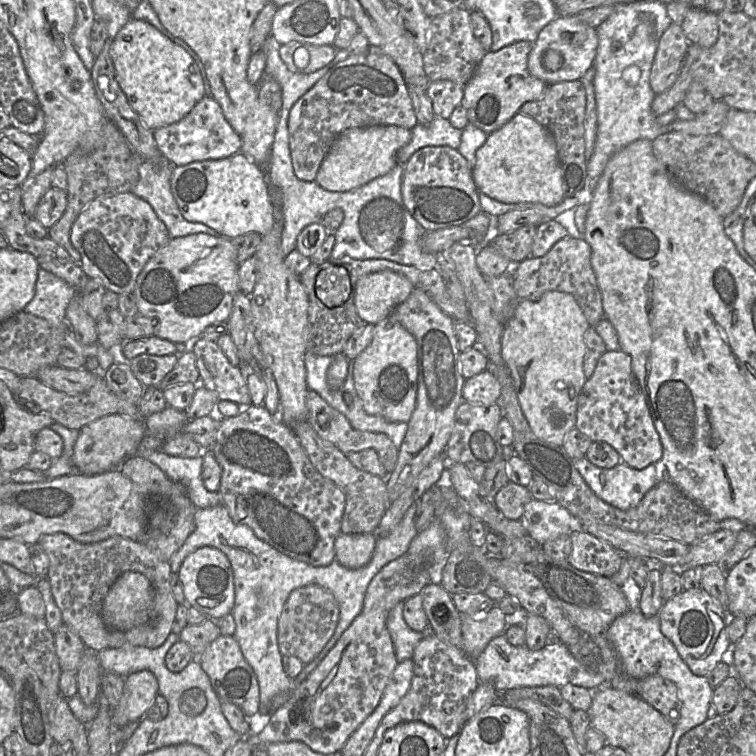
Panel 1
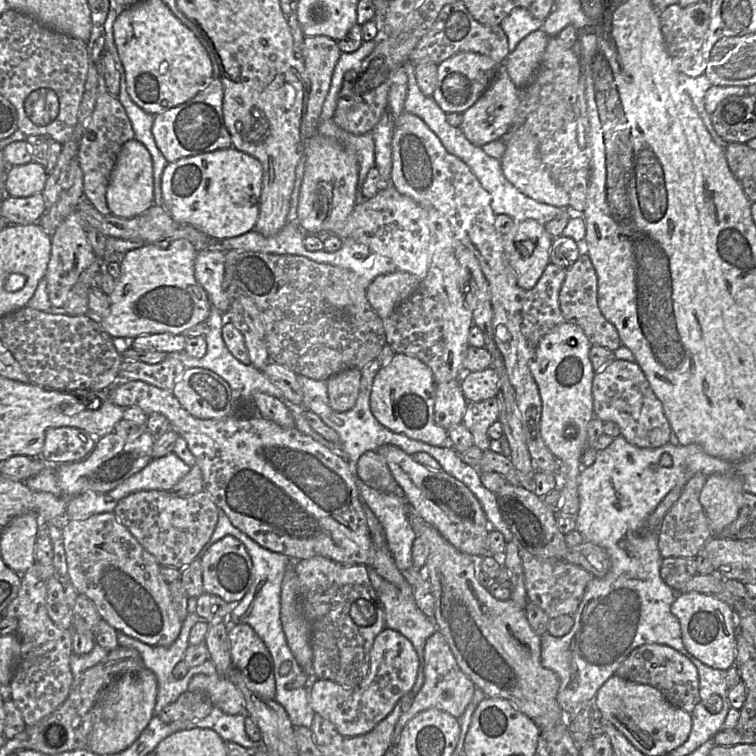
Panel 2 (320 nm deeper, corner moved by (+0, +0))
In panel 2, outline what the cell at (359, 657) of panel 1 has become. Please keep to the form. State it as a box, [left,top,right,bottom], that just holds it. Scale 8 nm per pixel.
[309,627,418,736]

